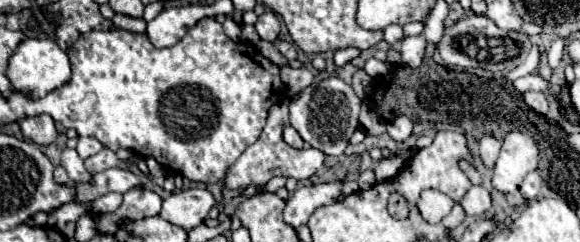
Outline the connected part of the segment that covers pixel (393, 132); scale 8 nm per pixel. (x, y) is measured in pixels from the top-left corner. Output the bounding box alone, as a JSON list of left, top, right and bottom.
[387,117,413,143]

